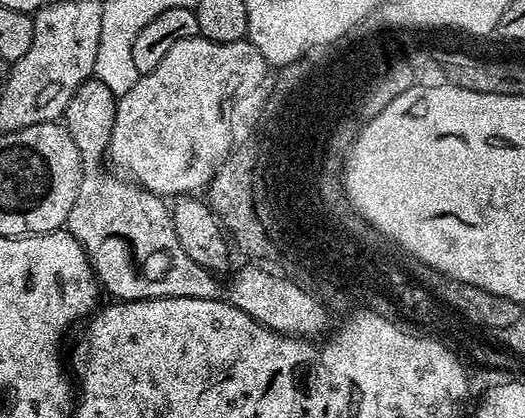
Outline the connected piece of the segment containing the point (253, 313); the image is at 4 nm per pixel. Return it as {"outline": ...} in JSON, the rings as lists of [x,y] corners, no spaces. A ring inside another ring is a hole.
{"outline":[[[90,77],[86,83],[79,85],[79,89],[71,97],[63,116],[63,125],[75,141],[75,149],[79,149],[82,174],[79,181],[79,194],[75,196],[75,205],[71,205],[71,213],[67,217],[65,227],[85,250],[85,255],[89,259],[90,265],[93,266],[93,274],[97,277],[100,290],[104,294],[106,291],[107,294],[113,295],[109,297],[117,301],[174,299],[175,297],[220,299],[224,295],[228,303],[243,309],[243,313],[247,313],[264,327],[270,327],[271,330],[278,331],[281,335],[320,336],[317,334],[325,327],[327,311],[322,306],[321,299],[315,297],[313,291],[306,290],[300,283],[292,278],[286,278],[281,273],[272,275],[271,272],[264,271],[264,266],[251,265],[255,267],[241,267],[237,272],[234,270],[228,276],[230,279],[229,284],[225,287],[225,292],[221,292],[221,287],[217,284],[218,276],[196,264],[179,245],[173,216],[166,200],[145,187],[134,185],[128,178],[122,177],[120,174],[114,173],[115,175],[112,175],[111,172],[101,168],[101,158],[103,160],[106,158],[111,141],[117,100],[118,96],[113,95],[111,89],[107,89],[96,77]]]}

